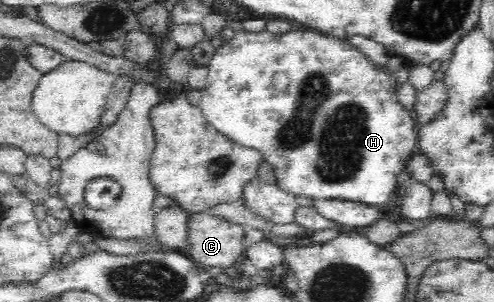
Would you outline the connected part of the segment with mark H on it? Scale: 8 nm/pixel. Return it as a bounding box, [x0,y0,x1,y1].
[200,28,418,207]

